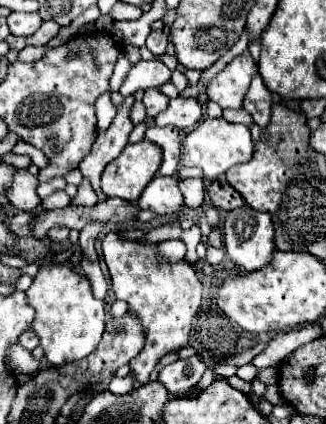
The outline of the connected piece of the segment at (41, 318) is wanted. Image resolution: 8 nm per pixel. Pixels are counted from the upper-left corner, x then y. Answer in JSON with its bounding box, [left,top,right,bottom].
[25,263,105,365]

